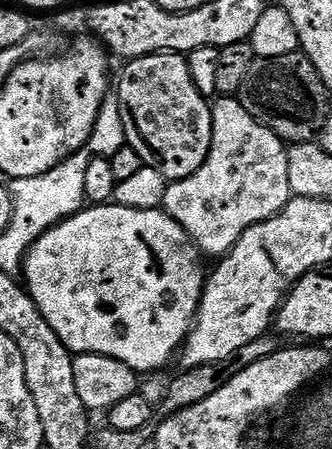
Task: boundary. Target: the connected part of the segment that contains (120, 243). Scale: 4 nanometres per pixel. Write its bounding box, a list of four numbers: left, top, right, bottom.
[22,203,206,375]

